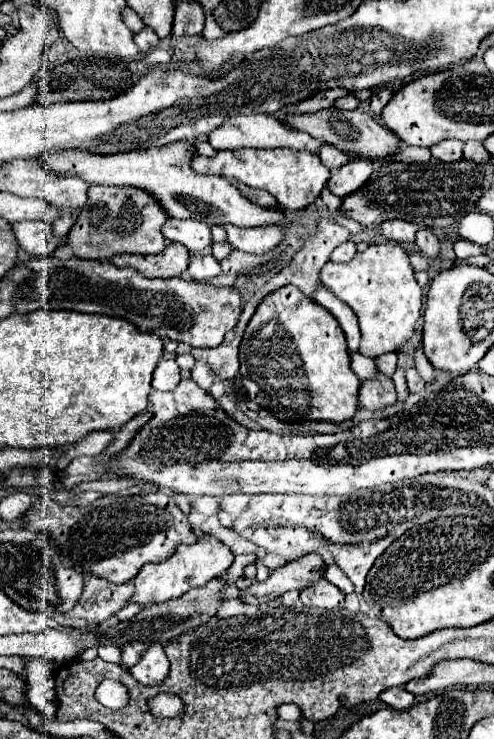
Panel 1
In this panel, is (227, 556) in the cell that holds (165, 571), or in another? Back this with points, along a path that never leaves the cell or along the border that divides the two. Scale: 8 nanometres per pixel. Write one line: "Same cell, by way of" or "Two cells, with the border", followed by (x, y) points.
Same cell, by way of (181, 569)

